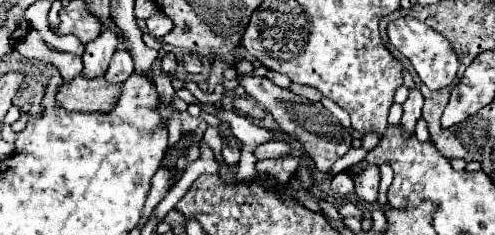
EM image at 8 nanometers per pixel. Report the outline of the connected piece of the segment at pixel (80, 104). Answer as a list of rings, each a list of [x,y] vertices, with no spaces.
[[[75,77],[71,83],[63,83],[57,93],[57,101],[67,111],[93,111],[111,113],[121,95],[121,85],[111,85],[105,77],[83,79]]]

